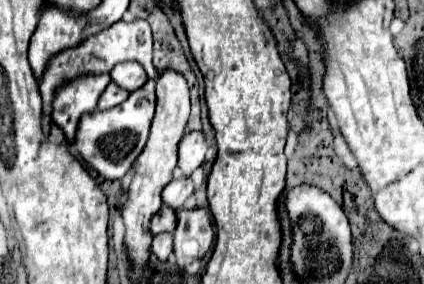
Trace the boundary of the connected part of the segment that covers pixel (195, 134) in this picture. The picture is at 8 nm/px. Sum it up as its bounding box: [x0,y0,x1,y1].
[178,131,208,175]

